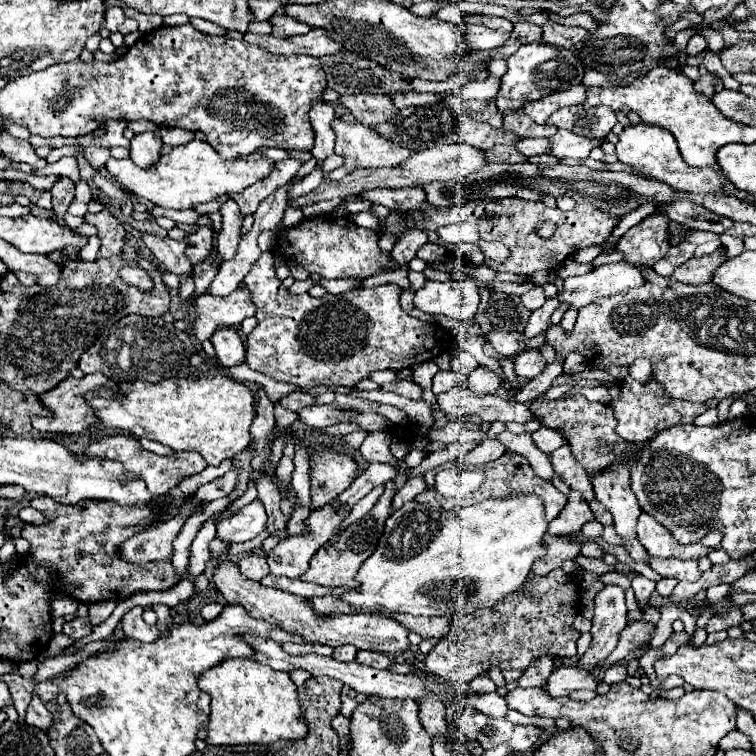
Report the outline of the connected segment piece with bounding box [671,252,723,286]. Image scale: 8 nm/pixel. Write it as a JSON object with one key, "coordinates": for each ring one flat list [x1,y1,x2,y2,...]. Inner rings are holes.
{"coordinates":[[713,252,705,258,691,258,685,264,681,264,673,274,671,280,679,280,681,284,707,284,711,282,711,274,723,264,723,258]]}

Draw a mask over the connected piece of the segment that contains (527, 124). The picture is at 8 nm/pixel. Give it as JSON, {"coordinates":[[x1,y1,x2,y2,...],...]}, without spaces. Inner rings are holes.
{"coordinates":[[505,112,501,130,513,132,519,138,549,138,557,132,555,126,539,126,525,114,517,114,517,112],[515,116,519,116,519,118,515,118]]}

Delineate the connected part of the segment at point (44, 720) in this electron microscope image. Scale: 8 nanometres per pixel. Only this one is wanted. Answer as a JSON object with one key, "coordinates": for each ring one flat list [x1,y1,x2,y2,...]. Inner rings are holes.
{"coordinates":[[33,696,29,708,27,708,27,718,25,722,29,722,31,726,43,728,45,732,49,732,49,728,53,726,53,716,47,710,47,706,43,704,43,700,39,700,39,696]]}

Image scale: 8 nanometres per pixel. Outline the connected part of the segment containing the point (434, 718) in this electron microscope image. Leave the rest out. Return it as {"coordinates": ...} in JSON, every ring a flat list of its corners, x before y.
{"coordinates":[[429,696,427,700,421,700,419,702,419,718,421,718,421,724,427,730,427,734,431,734,431,736,447,734,445,704,439,698]]}

